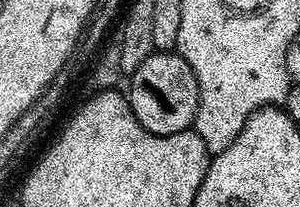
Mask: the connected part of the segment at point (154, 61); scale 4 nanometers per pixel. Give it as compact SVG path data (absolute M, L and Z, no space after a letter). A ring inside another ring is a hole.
M155 51L130 74L129 100L133 115L157 135L173 135L192 128L199 110L199 84L193 67L175 51Z

